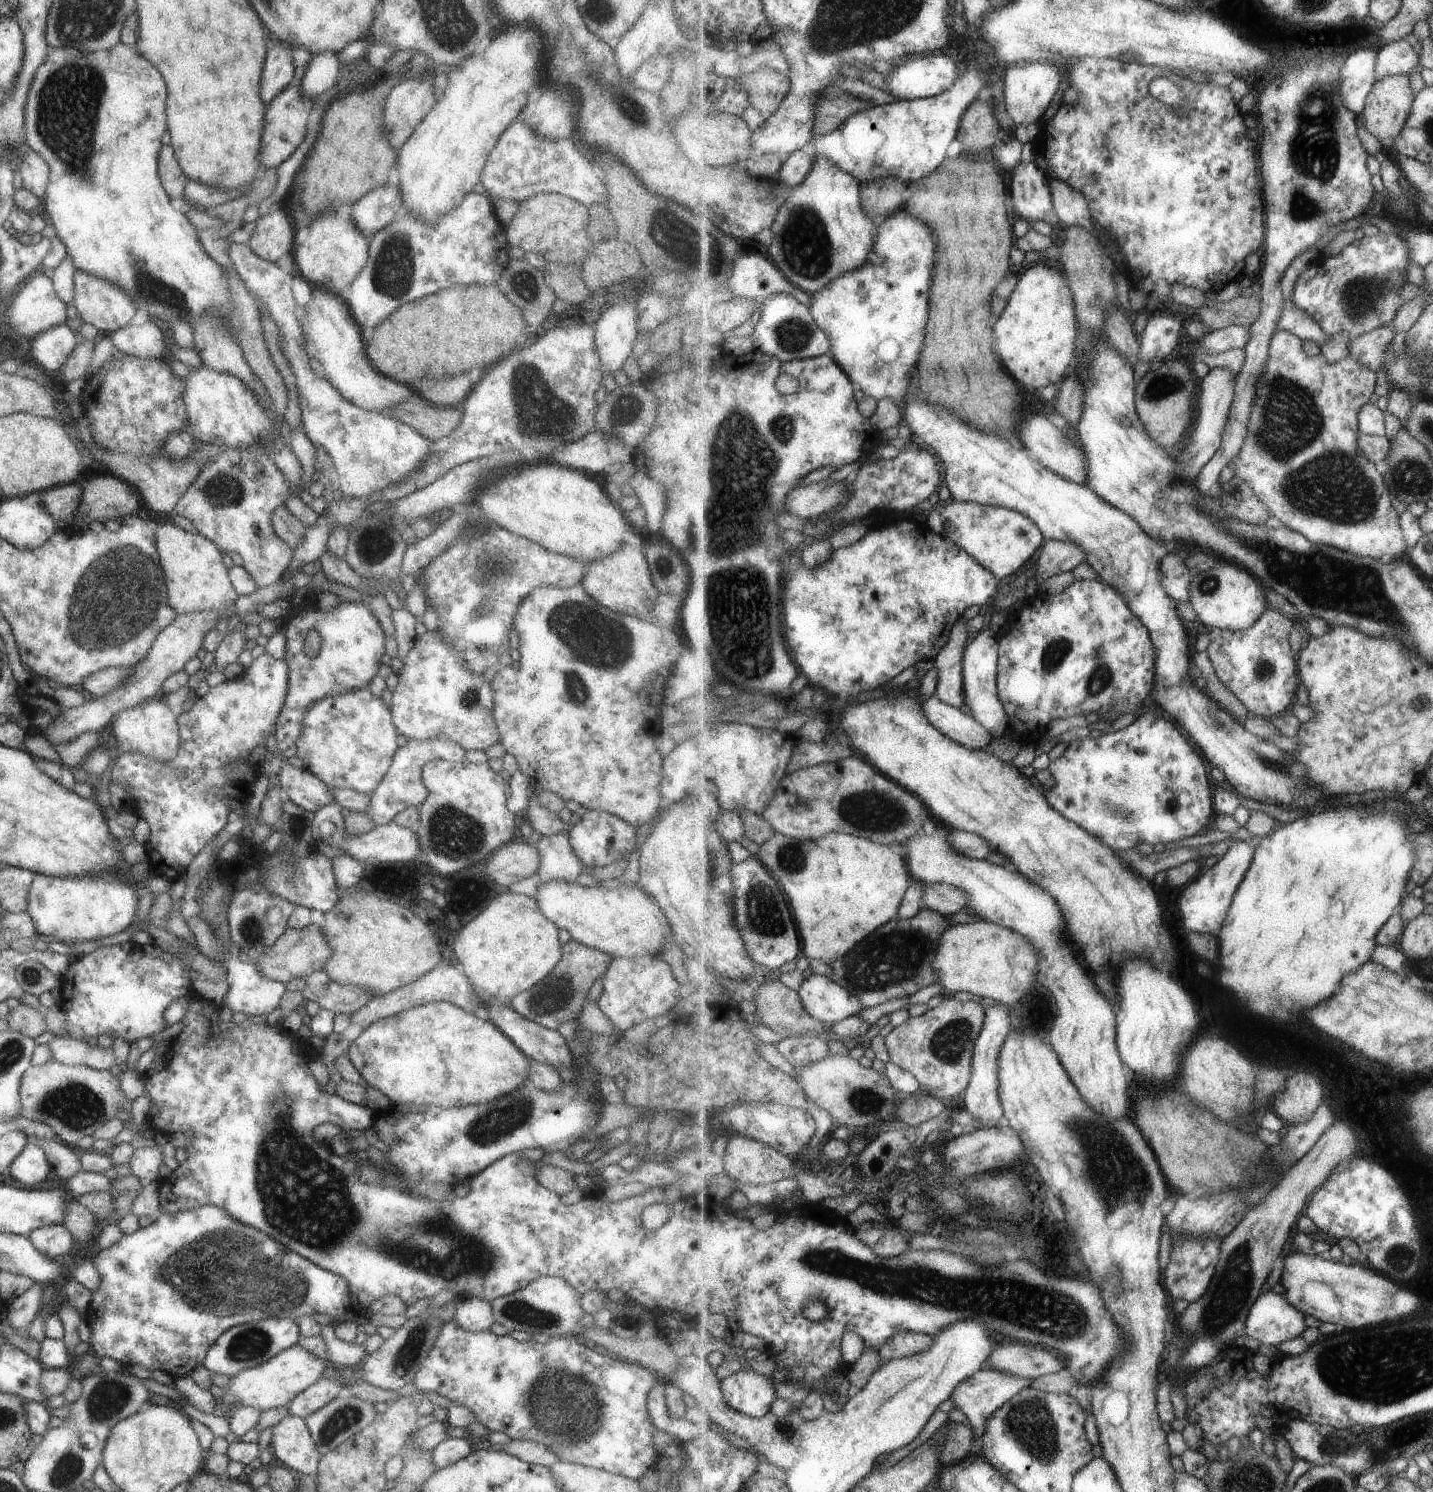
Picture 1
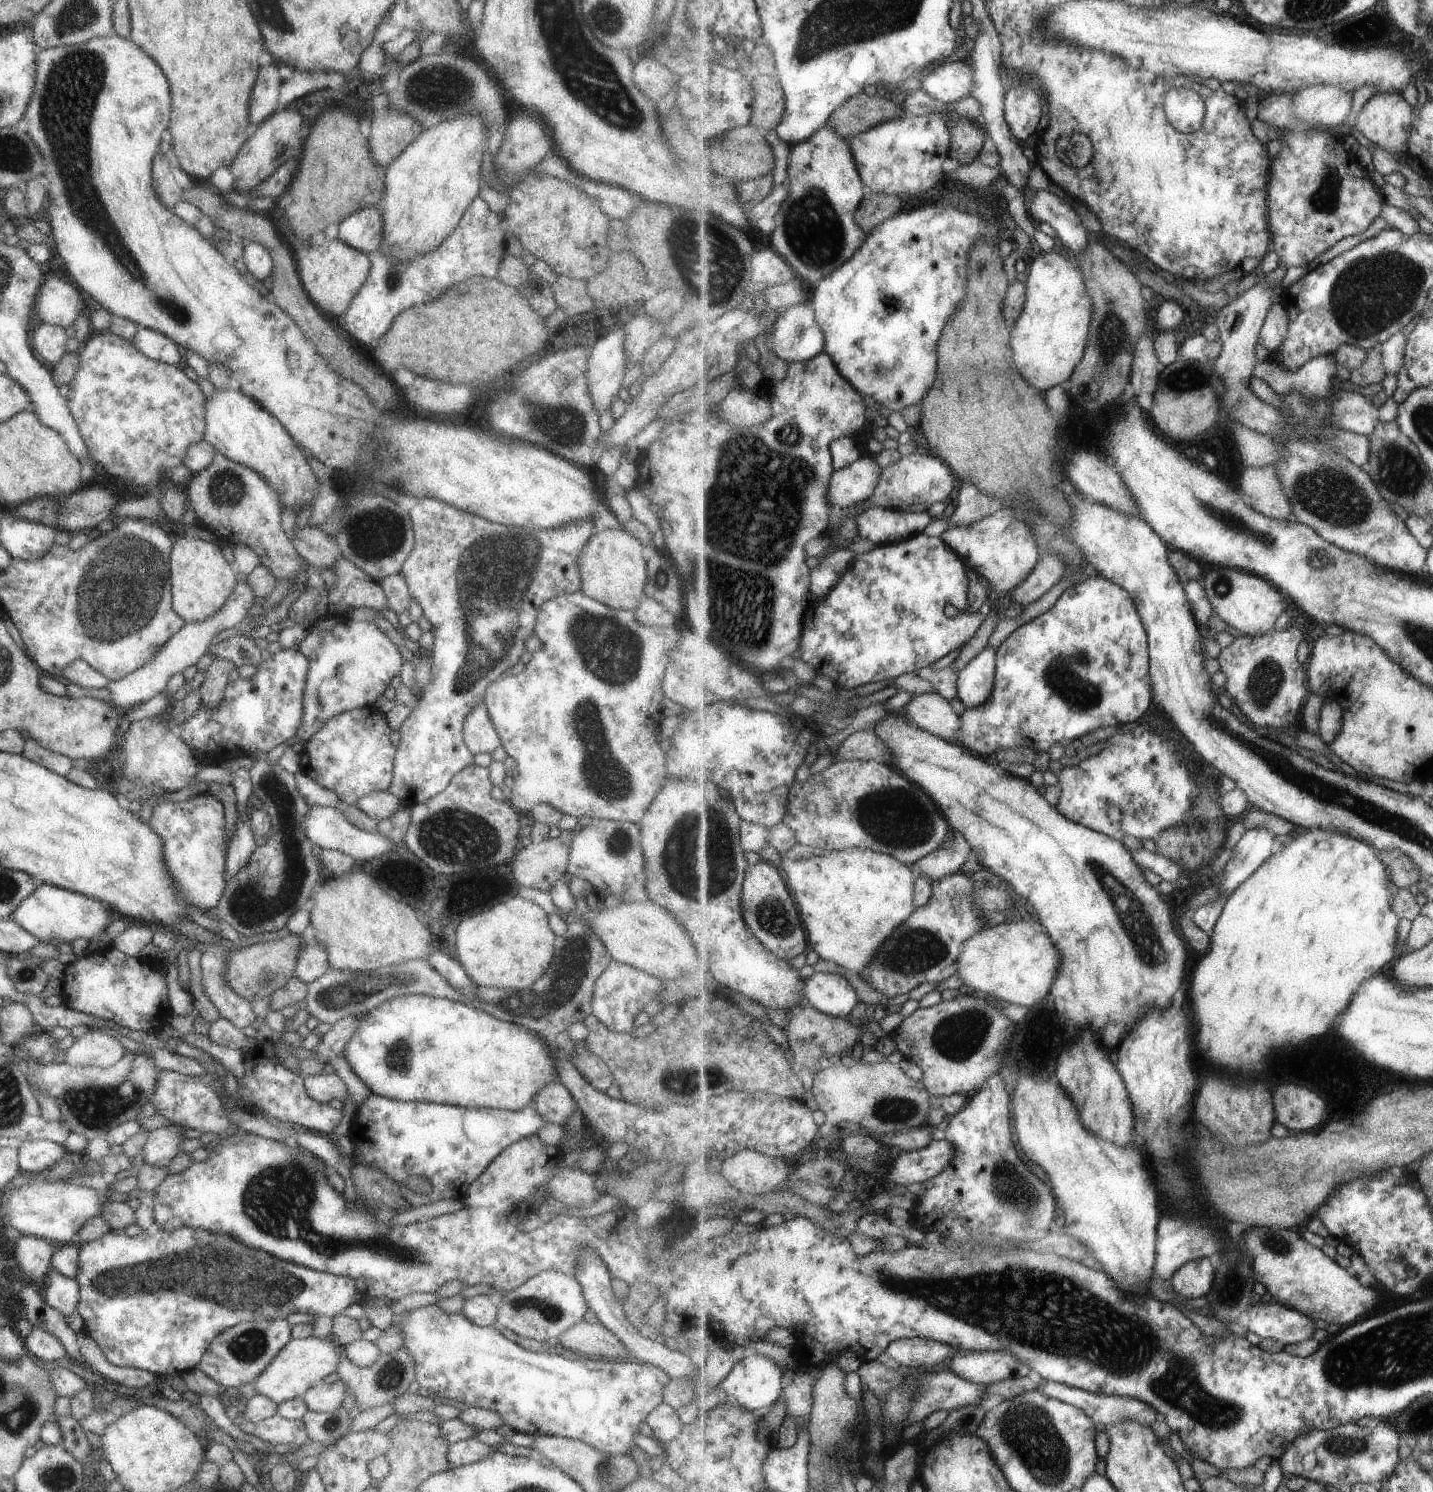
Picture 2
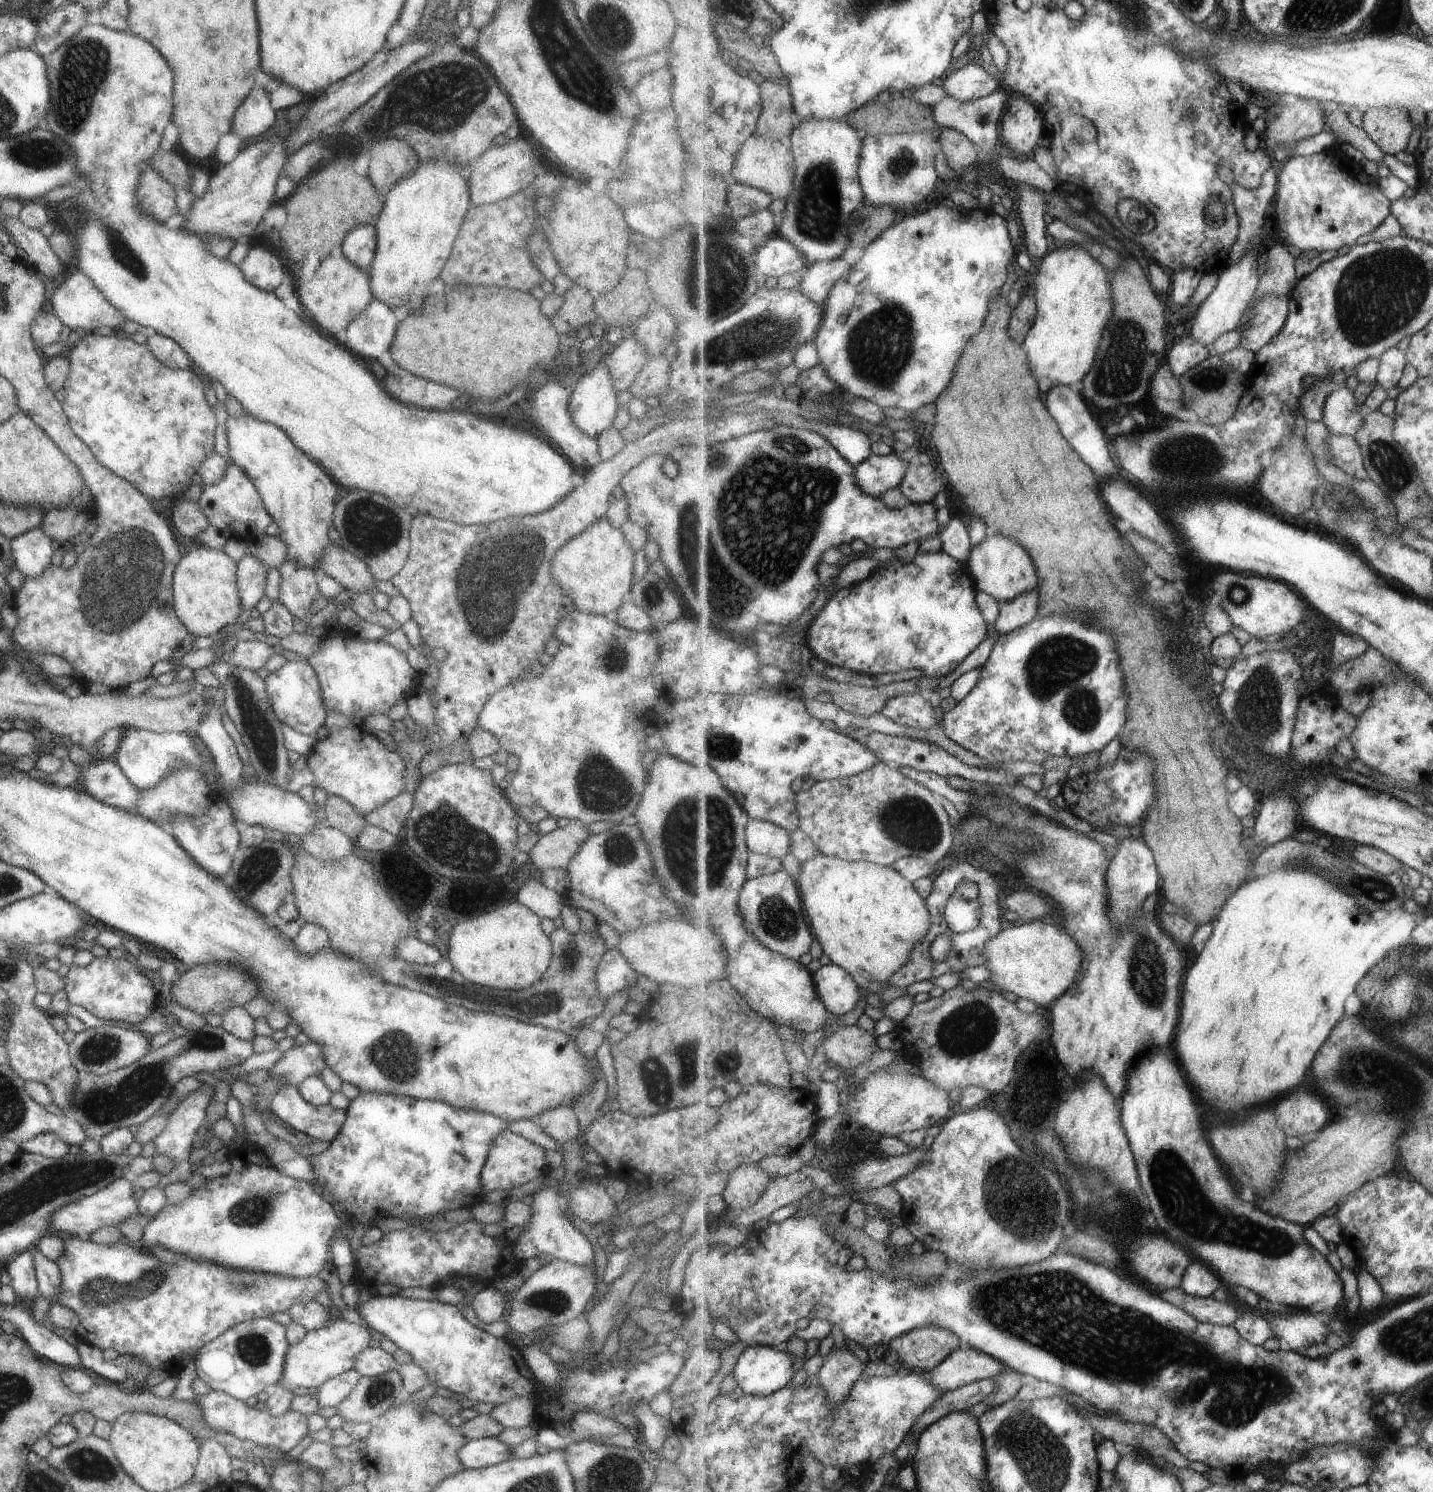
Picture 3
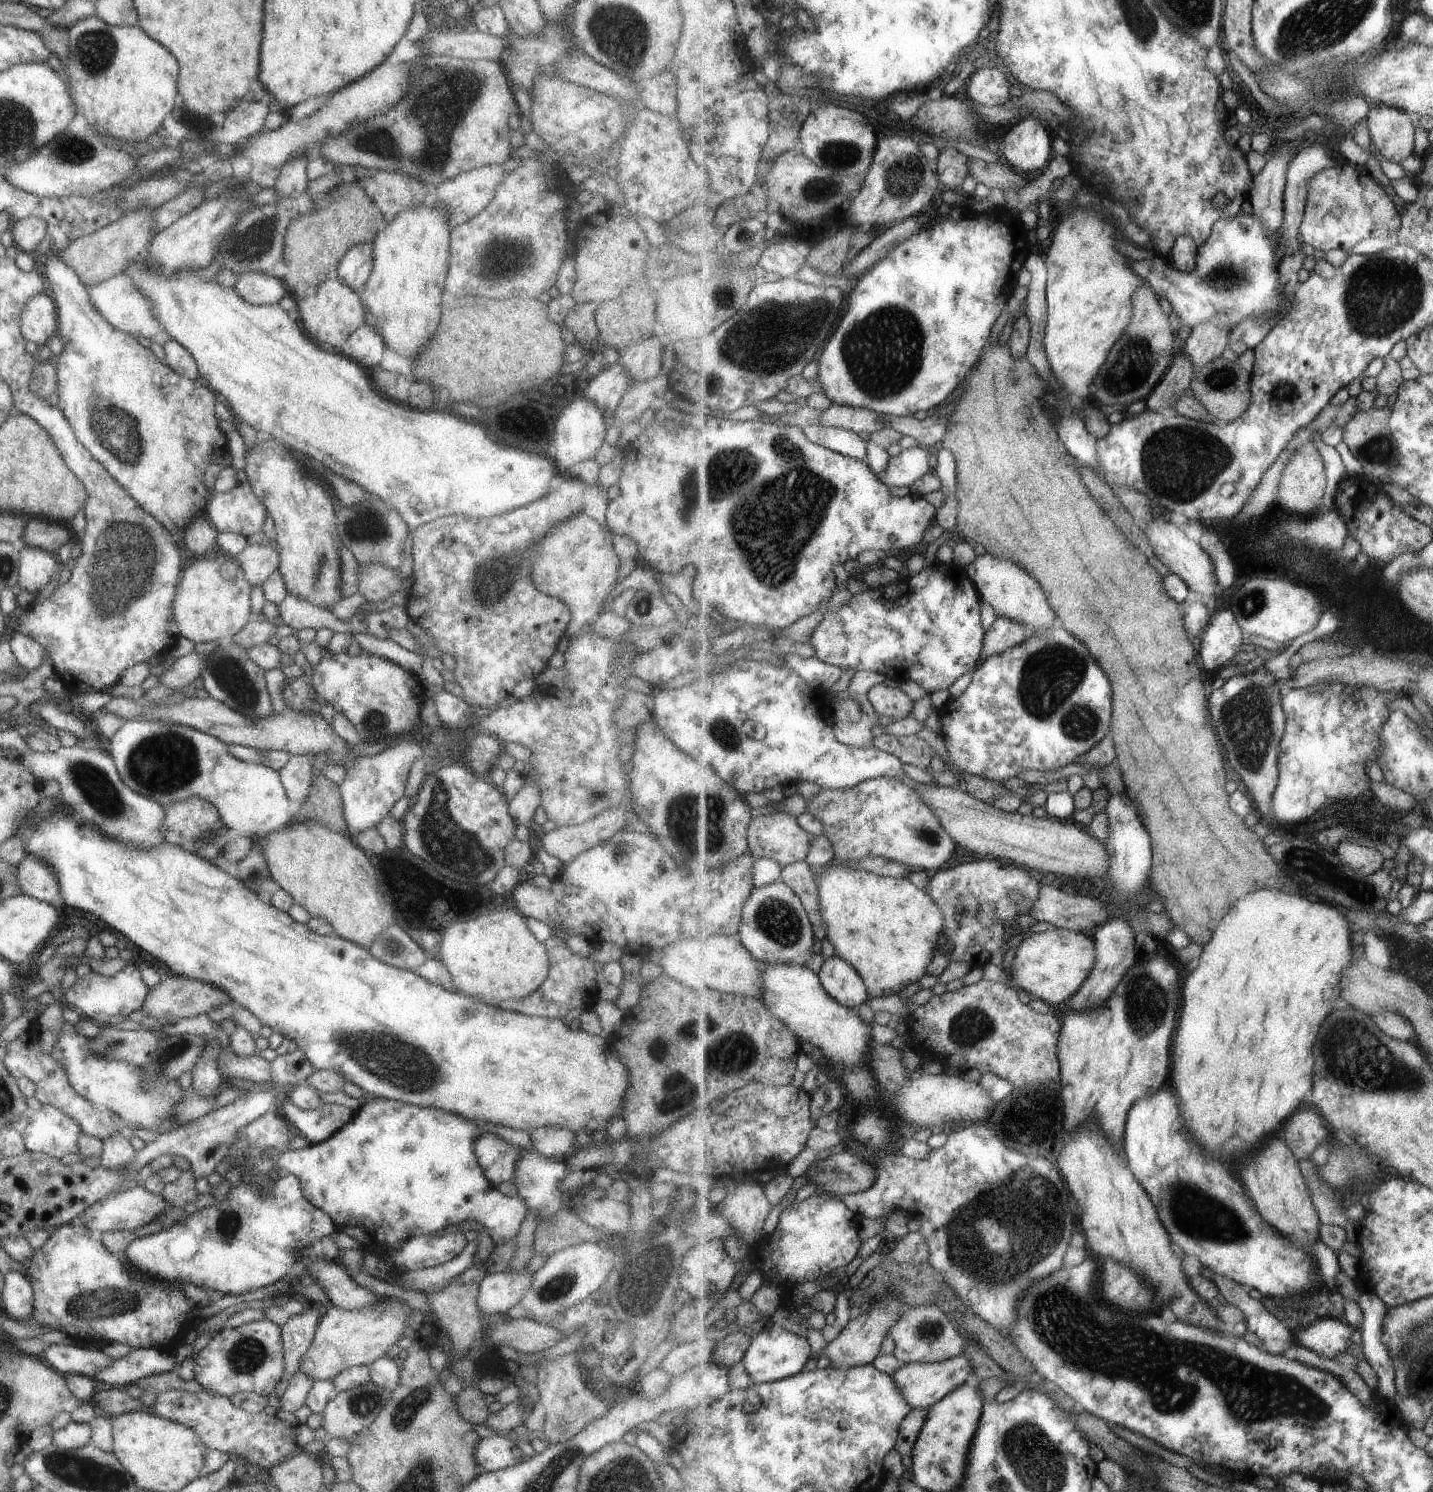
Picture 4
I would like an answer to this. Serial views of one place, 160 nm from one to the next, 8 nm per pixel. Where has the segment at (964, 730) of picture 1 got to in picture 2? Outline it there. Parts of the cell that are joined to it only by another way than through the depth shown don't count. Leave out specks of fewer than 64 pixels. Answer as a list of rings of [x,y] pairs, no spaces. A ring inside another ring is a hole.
[[[935,692],[912,695],[900,711],[907,720],[925,732],[957,742],[961,719],[949,700],[941,694]]]

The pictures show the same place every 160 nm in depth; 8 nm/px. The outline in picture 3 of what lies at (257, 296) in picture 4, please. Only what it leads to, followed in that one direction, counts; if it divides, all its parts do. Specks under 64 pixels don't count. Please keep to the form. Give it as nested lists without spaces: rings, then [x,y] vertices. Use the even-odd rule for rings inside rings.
[[[260,245],[249,247],[246,256],[236,267],[249,284],[268,293],[272,293],[287,274],[279,258]]]

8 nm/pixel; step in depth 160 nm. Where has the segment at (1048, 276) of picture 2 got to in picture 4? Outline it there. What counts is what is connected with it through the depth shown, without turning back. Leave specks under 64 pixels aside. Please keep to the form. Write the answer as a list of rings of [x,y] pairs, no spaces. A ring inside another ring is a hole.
[[[1077,210],[1061,222],[1051,236],[1051,248],[1046,251],[1049,282],[1046,284],[1048,321],[1045,327],[1044,347],[1056,382],[1069,390],[1074,398],[1087,398],[1097,379],[1101,366],[1107,362],[1111,349],[1118,343],[1134,318],[1134,294],[1146,284],[1135,272],[1133,260],[1117,250],[1111,224],[1099,214]]]

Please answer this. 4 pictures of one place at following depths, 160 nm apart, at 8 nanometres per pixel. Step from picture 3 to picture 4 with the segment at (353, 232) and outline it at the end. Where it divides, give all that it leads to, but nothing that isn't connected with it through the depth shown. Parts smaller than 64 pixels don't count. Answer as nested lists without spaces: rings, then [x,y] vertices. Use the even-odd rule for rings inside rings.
[[[357,243],[349,247],[335,268],[335,276],[359,292],[372,267],[372,243]]]

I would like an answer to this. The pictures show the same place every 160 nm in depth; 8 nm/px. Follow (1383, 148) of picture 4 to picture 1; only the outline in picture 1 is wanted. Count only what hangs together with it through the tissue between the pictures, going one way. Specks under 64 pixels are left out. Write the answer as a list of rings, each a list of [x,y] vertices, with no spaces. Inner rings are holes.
[[[1403,73],[1385,76],[1385,78],[1375,83],[1371,94],[1367,97],[1367,104],[1363,109],[1362,118],[1366,124],[1367,131],[1375,136],[1384,148],[1394,146],[1394,140],[1401,134],[1407,124],[1414,106],[1416,94],[1413,94],[1409,75]]]

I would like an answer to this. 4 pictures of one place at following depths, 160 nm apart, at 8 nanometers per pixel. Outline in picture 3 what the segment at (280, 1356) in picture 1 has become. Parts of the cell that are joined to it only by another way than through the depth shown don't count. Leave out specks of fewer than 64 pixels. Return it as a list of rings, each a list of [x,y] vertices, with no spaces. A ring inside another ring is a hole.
[[[334,1315],[334,1322],[306,1331],[306,1335],[297,1344],[287,1347],[282,1375],[277,1386],[290,1391],[293,1388],[307,1388],[313,1391],[332,1376],[353,1369],[355,1356],[369,1346],[370,1340],[367,1328]]]

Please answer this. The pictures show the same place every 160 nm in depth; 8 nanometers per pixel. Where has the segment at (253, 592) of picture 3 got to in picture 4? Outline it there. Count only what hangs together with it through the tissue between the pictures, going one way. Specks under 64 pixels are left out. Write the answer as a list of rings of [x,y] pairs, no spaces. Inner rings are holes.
[[[248,543],[236,554],[236,561],[250,586],[260,585],[278,565],[278,548],[271,543]]]

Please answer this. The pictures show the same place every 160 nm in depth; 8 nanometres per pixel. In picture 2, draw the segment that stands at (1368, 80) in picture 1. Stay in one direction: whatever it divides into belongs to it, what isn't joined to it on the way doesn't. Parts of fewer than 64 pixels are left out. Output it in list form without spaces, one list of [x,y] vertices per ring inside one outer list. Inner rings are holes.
[[[1333,85],[1309,87],[1291,96],[1294,111],[1300,119],[1343,126],[1351,114],[1352,97]]]

